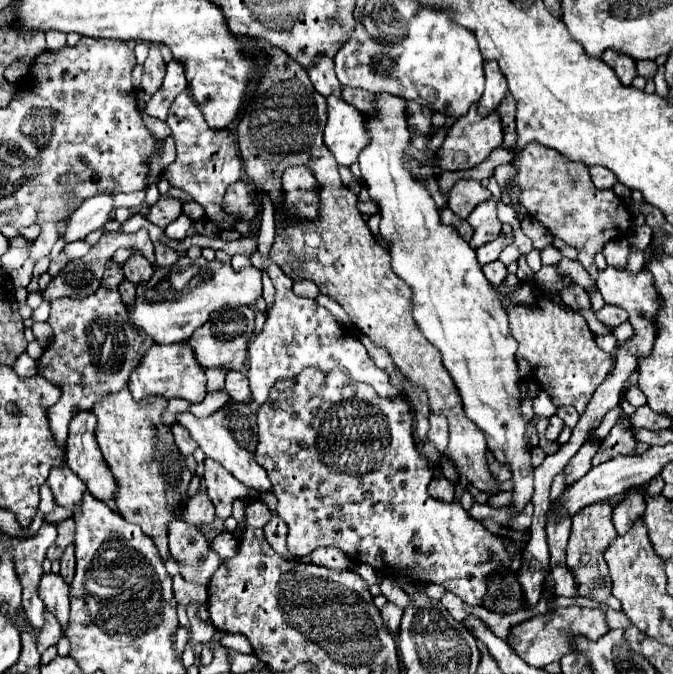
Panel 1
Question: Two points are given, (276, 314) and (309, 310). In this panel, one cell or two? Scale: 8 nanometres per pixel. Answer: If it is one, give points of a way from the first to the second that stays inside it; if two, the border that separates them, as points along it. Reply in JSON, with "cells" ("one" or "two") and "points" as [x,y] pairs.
{"cells":"one","points":[[284,310],[297,315]]}

